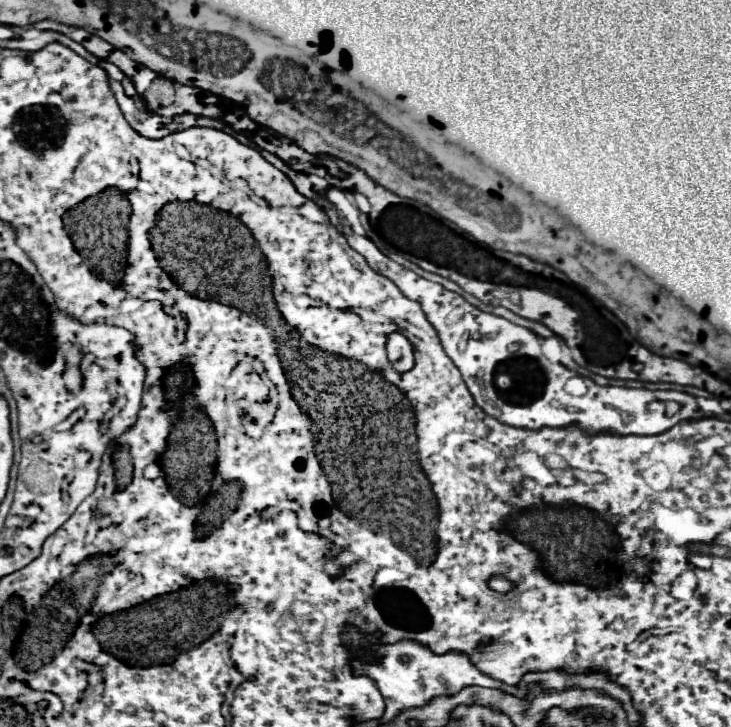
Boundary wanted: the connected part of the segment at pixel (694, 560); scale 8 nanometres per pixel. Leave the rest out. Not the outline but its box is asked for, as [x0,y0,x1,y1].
[687,552,712,570]

